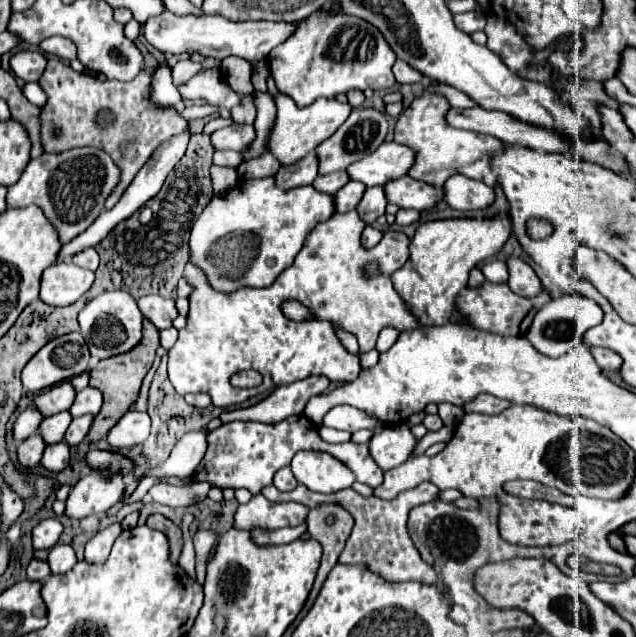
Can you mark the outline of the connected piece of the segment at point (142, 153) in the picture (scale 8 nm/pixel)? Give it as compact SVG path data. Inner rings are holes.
M50 58L42 78L38 80L40 88L46 92L48 100L40 108L40 140L44 152L62 152L64 148L74 146L92 146L104 150L112 156L114 164L120 168L120 182L106 198L106 208L112 208L122 192L128 188L130 180L136 172L146 164L152 152L166 140L182 134L186 130L186 120L176 116L172 110L158 110L152 102L146 100L150 74L154 68L144 68L140 76L132 82L118 82L118 80L98 80L92 74L74 72L68 64L62 64L58 58ZM102 108L110 108L116 116L116 122L108 128L98 128L94 124L96 112ZM60 128L62 136L54 138L52 130Z

